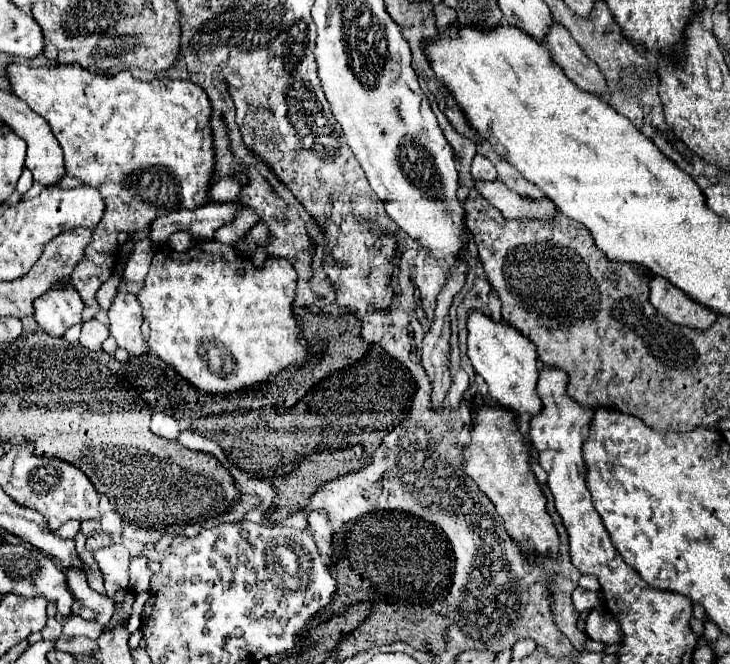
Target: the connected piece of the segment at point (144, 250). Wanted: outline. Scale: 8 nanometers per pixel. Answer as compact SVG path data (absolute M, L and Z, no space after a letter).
M148 239L136 241L134 245L134 253L130 257L130 261L126 263L124 270L124 280L143 281L150 267L150 259L152 259L152 243Z

